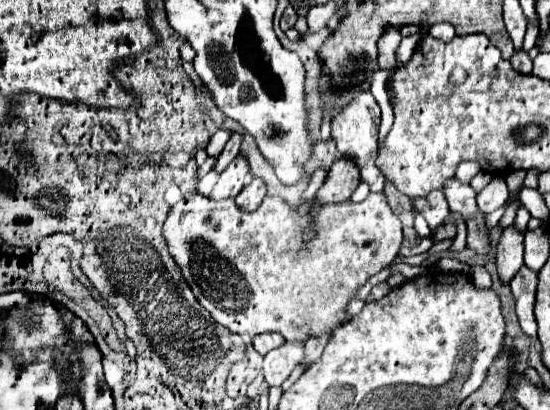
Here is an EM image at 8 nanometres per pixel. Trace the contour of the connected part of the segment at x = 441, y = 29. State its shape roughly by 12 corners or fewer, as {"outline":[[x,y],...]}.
{"outline":[[438,23],[428,35],[440,41],[452,41],[456,33],[452,25]]}

